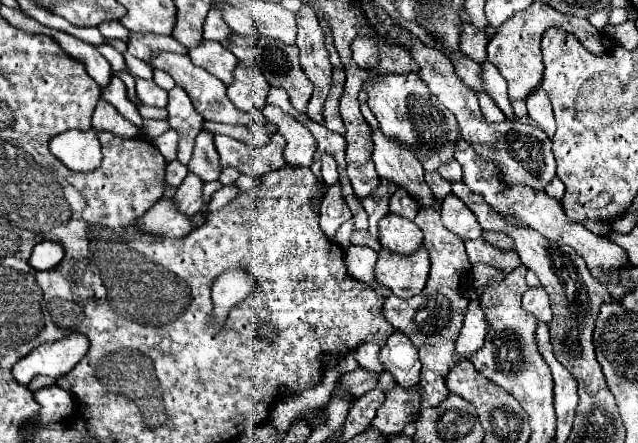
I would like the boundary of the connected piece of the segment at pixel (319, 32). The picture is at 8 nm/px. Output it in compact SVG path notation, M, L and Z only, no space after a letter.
M308 5L300 7L300 11L296 13L296 23L298 23L296 45L300 49L300 65L314 85L314 93L308 103L306 115L316 123L324 123L322 107L332 83L332 65L326 49L324 29L320 27L314 9Z

